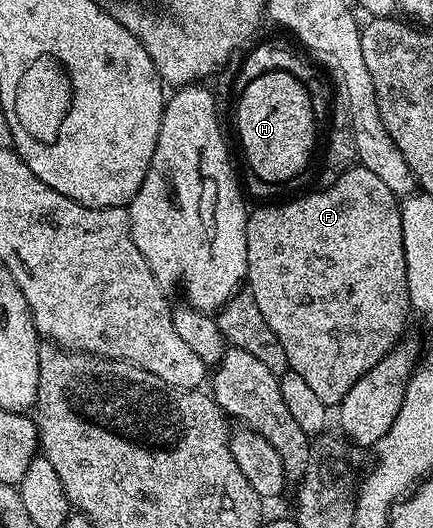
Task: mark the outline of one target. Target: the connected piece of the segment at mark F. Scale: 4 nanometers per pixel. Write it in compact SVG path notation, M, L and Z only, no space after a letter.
M356 164L345 171L332 187L315 188L312 194L304 198L295 198L292 202L279 202L276 206L259 206L247 215L247 277L246 289L253 292L253 300L257 300L257 308L261 308L261 316L265 316L265 324L273 328L277 340L281 340L281 348L285 348L287 365L290 373L301 376L309 384L310 390L328 408L338 407L345 400L349 388L383 359L394 346L400 345L403 329L407 326L407 314L411 310L409 288L407 287L407 269L405 268L405 244L401 236L401 202L377 175L369 172L369 168Z

